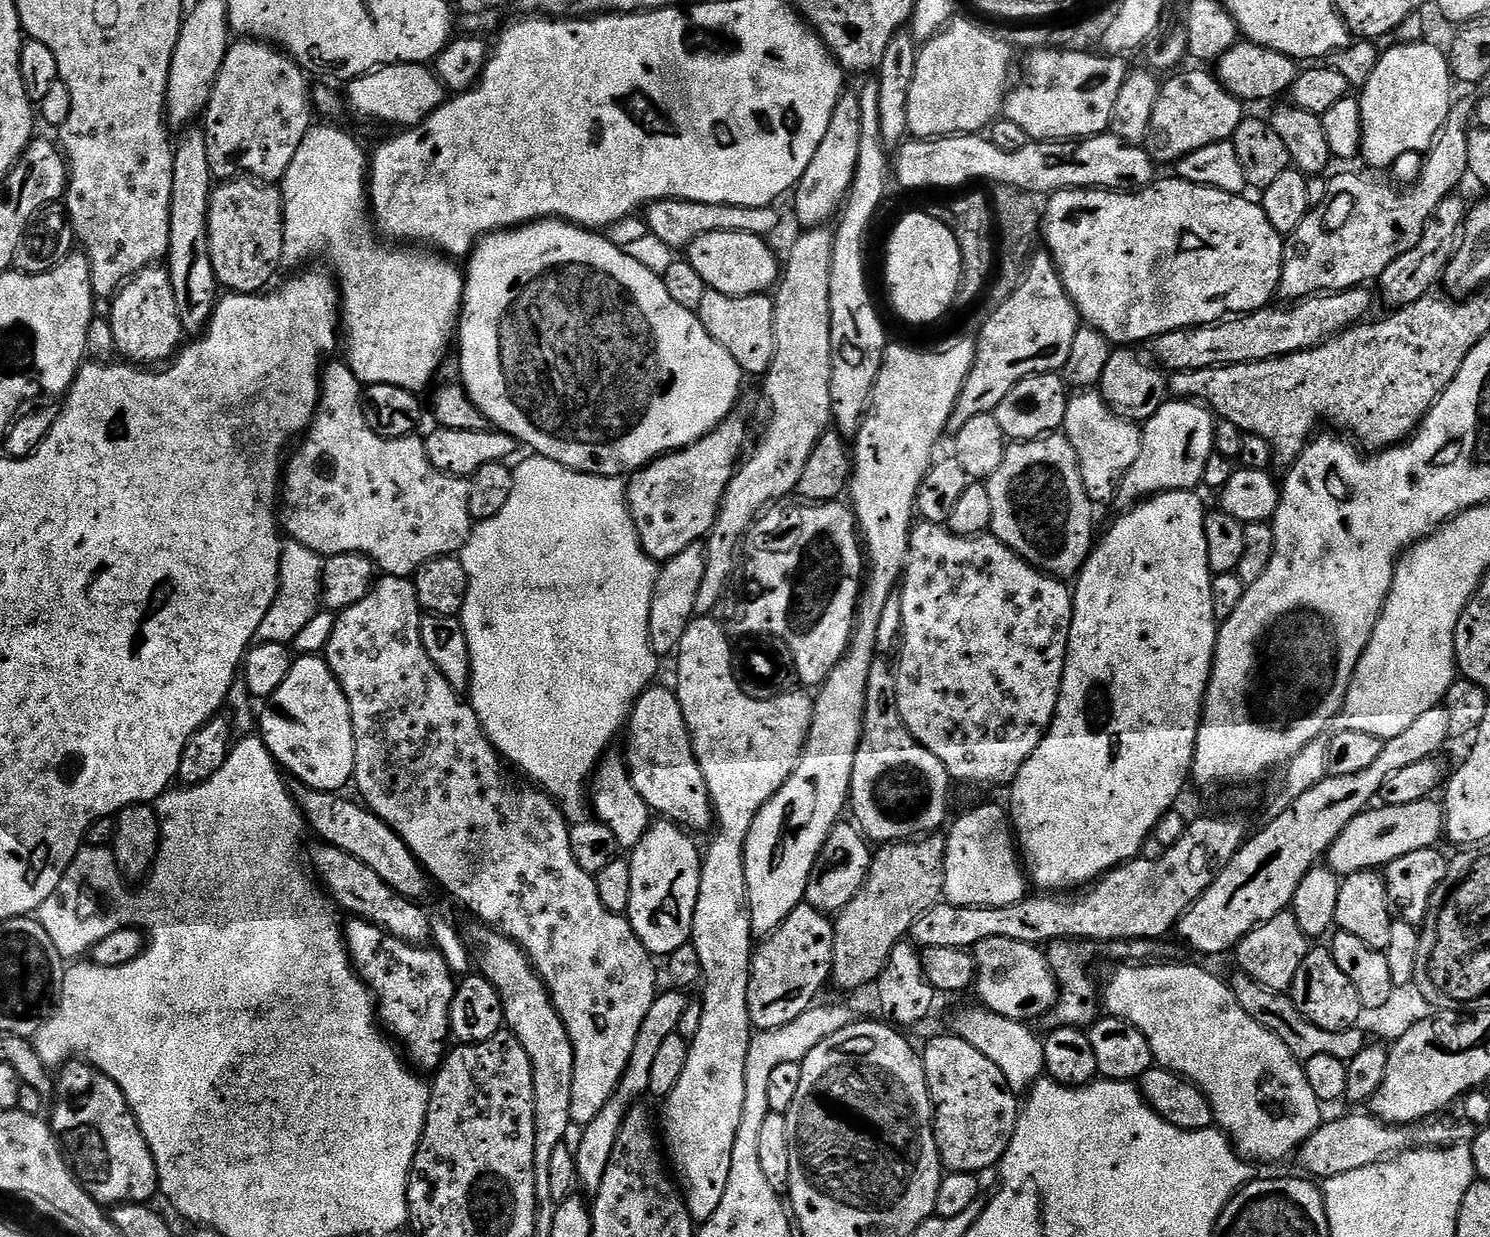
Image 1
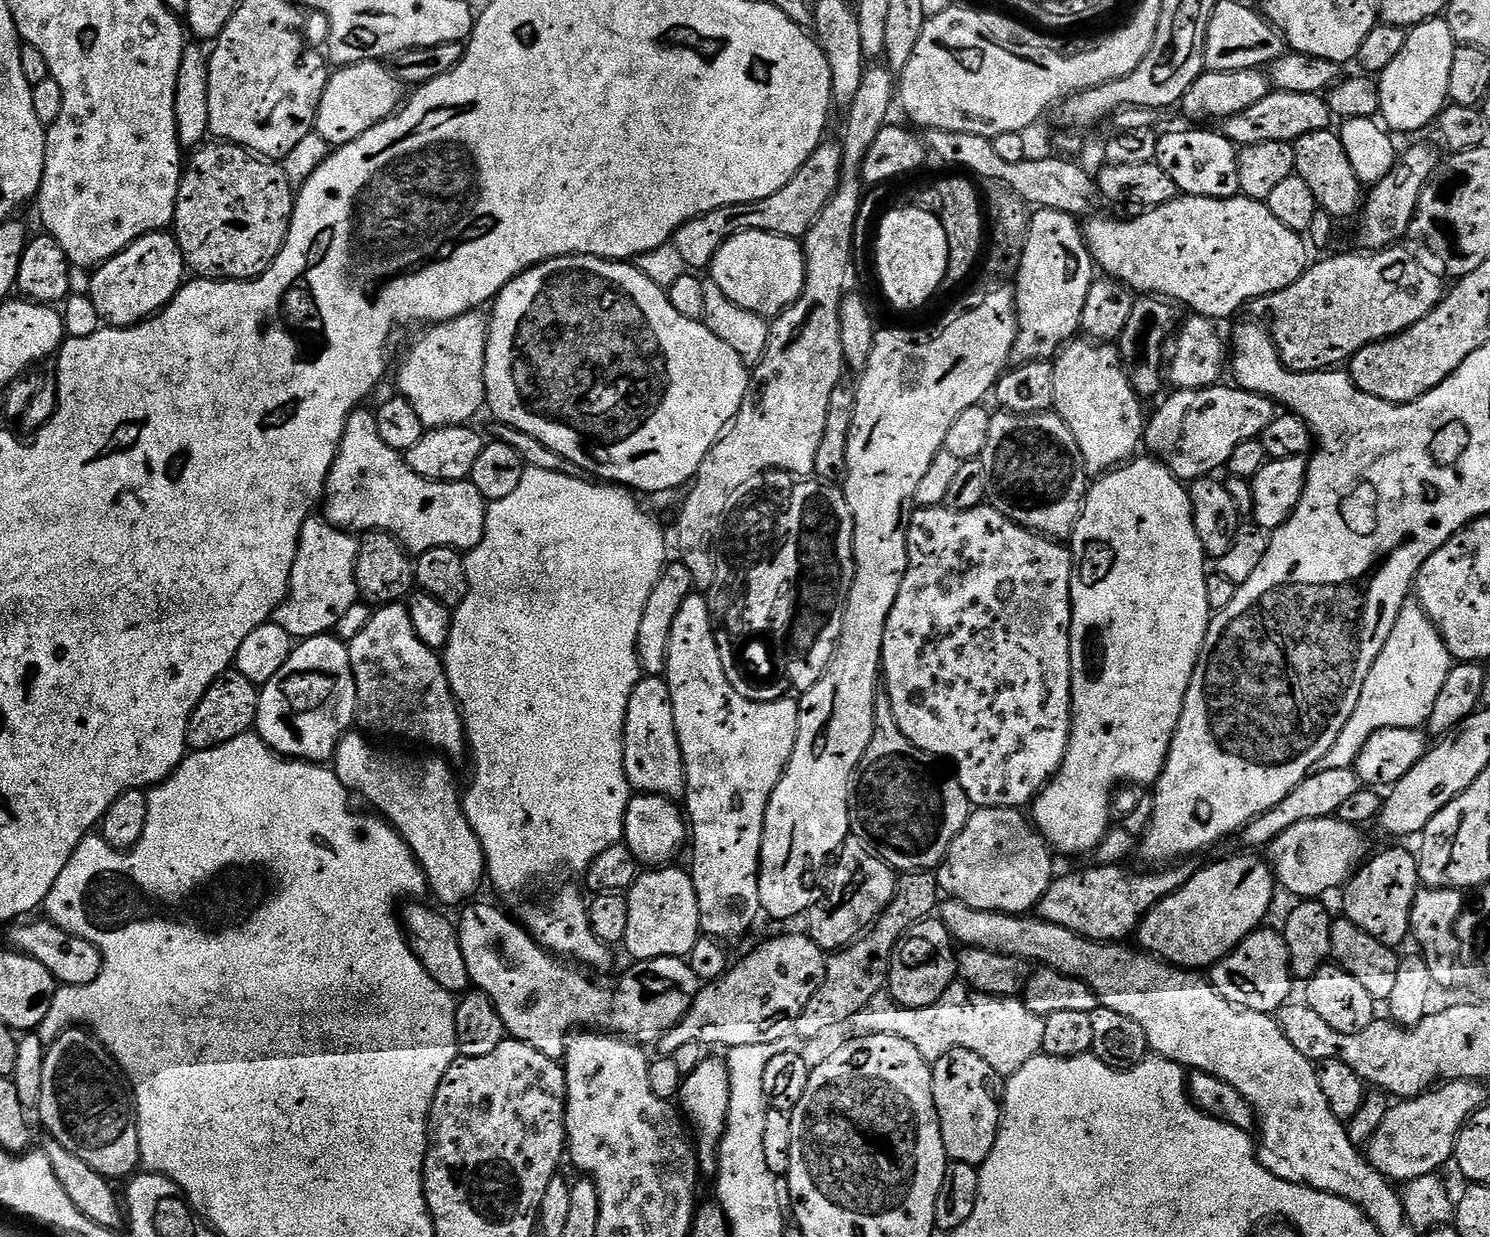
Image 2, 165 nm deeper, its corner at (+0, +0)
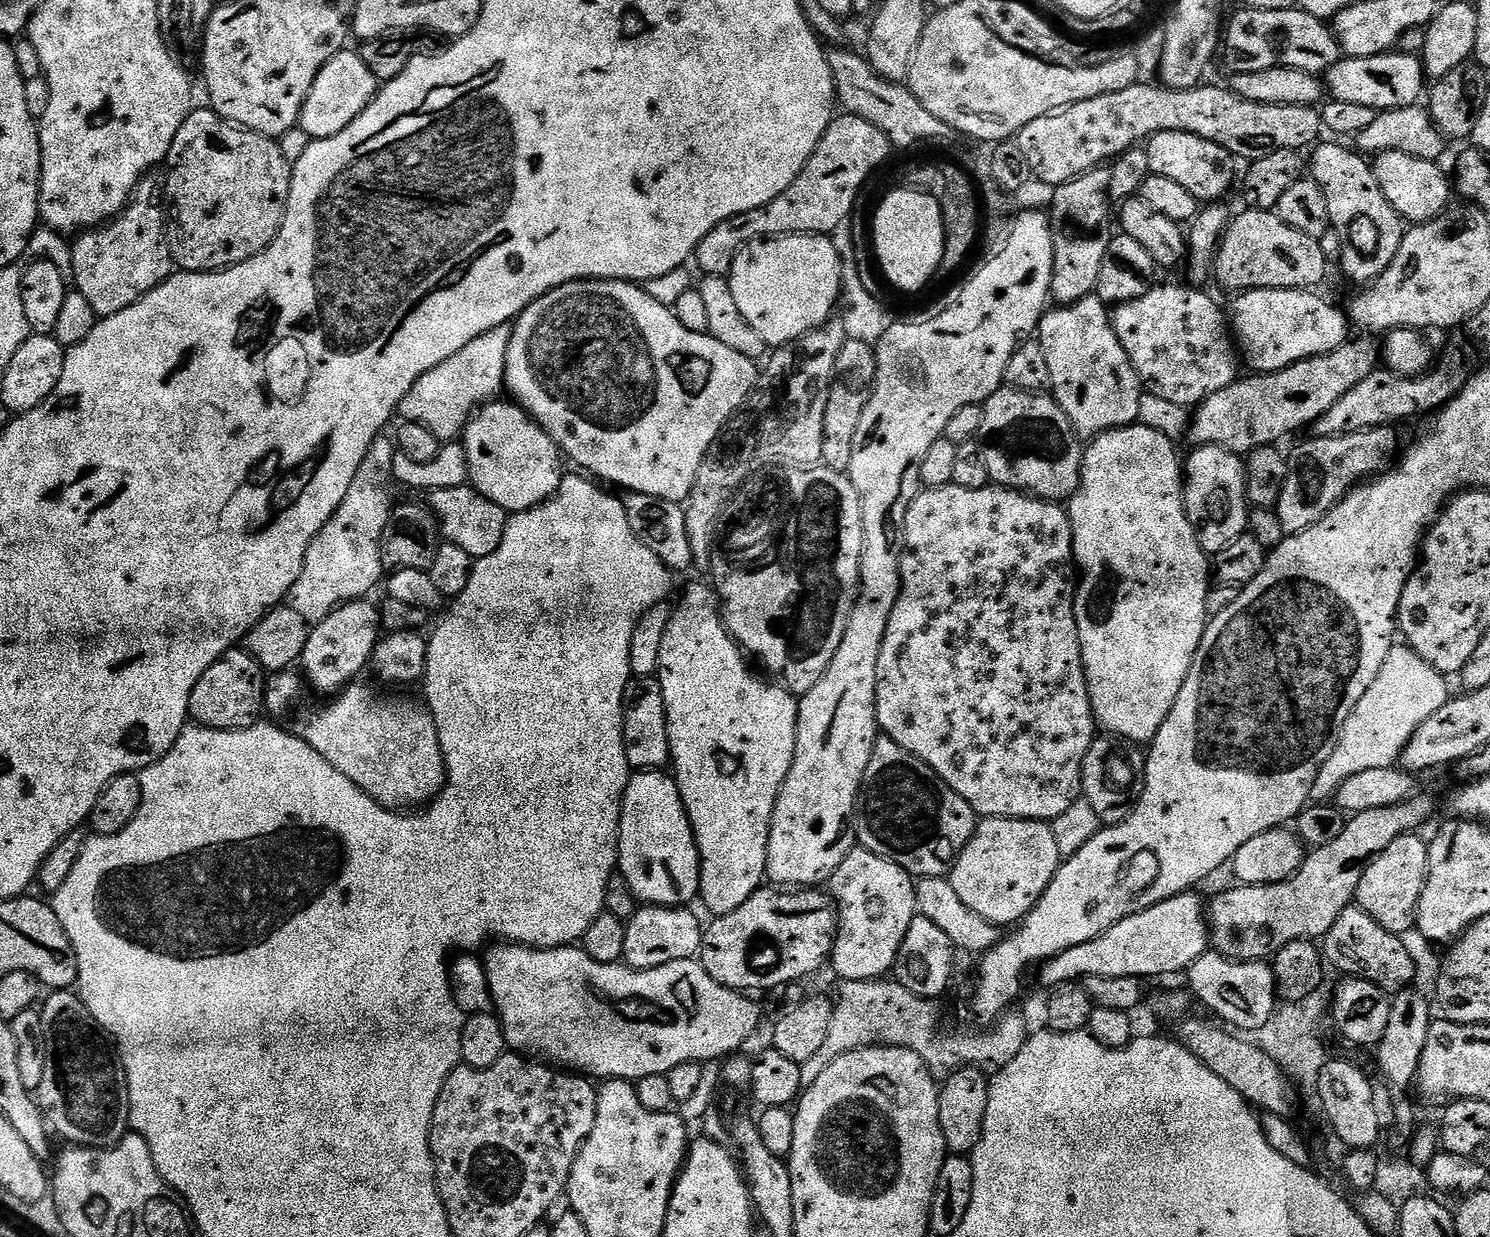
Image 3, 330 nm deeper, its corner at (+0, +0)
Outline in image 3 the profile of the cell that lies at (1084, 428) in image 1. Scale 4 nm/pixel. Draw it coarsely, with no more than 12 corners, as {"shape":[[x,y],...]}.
{"shape":[[1099,296],[1038,339],[1081,441],[1139,421],[1142,385]]}

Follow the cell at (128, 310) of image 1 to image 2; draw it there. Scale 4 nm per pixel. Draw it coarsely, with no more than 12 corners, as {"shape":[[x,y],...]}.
{"shape":[[171,231],[138,238],[91,273],[109,328],[159,314],[186,283]]}

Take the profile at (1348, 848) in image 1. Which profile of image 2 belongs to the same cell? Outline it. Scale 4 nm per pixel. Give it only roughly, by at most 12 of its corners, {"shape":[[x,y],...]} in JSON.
{"shape":[[1336,816],[1298,822],[1266,849],[1277,885],[1320,898],[1368,848]]}

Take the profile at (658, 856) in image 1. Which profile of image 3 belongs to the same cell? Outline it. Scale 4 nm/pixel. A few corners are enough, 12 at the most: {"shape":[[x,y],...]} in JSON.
{"shape":[[637,907],[623,963],[657,968],[700,955],[687,907]]}

